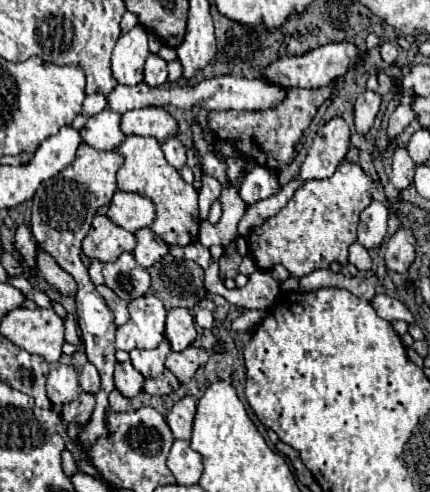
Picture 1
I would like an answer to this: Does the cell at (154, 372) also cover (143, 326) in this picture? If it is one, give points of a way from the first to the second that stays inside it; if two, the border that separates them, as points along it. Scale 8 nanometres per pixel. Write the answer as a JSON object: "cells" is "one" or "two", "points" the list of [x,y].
{"cells":"two","points":[[129,353],[135,349],[153,350],[156,346],[158,346],[158,344],[160,344],[160,342],[162,342],[162,340],[165,339]]}

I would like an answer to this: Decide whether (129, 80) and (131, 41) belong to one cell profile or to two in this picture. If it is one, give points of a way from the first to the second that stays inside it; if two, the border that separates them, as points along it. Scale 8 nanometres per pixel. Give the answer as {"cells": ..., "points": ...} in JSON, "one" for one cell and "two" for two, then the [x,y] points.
{"cells":"one","points":[[127,59]]}

